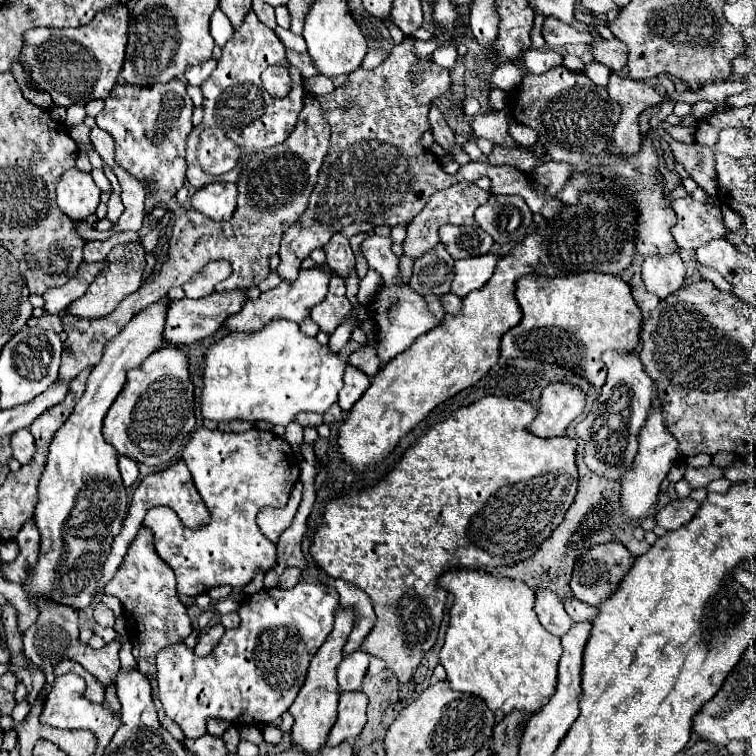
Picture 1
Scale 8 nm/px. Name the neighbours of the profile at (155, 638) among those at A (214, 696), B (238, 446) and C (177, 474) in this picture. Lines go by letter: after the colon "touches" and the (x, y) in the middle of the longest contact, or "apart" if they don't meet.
A: touches (155, 662)
B: touches (161, 558)
C: touches (123, 558)

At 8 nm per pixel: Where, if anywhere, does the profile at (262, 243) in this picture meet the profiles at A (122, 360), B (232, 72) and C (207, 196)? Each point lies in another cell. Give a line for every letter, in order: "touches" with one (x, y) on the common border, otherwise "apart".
A: touches (124, 327)
B: touches (292, 129)
C: touches (214, 218)

